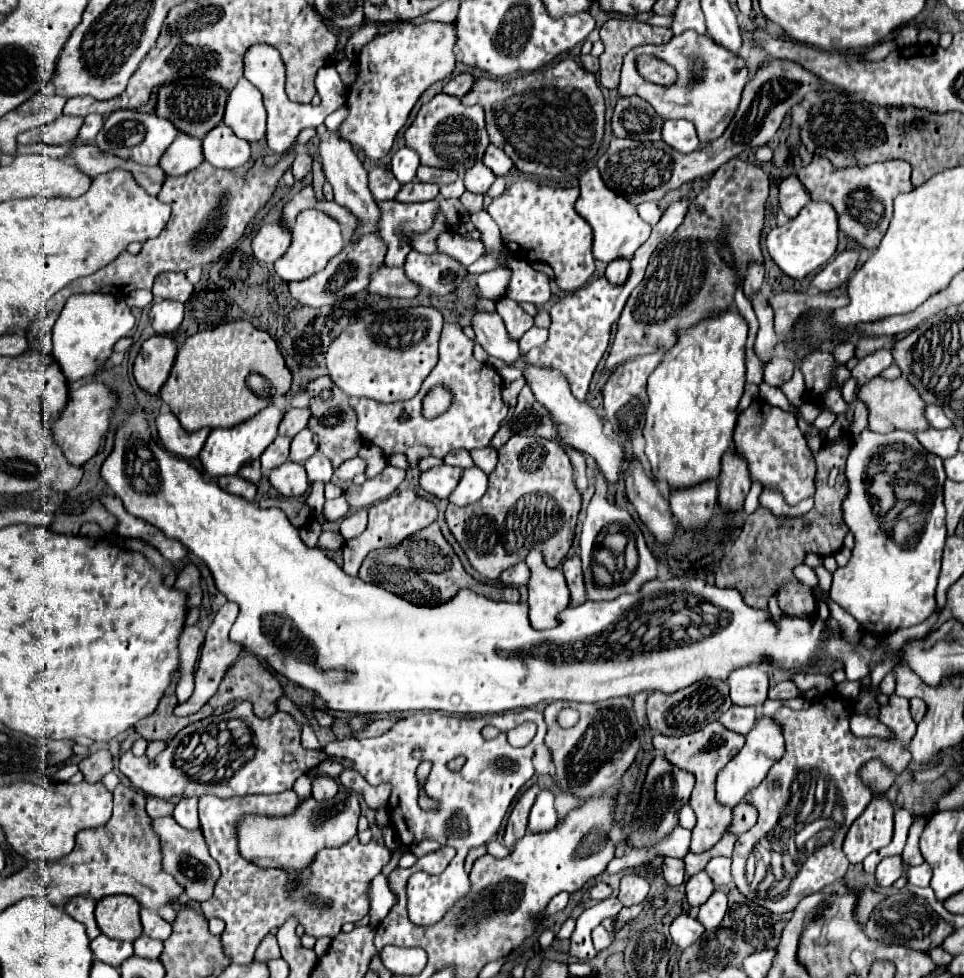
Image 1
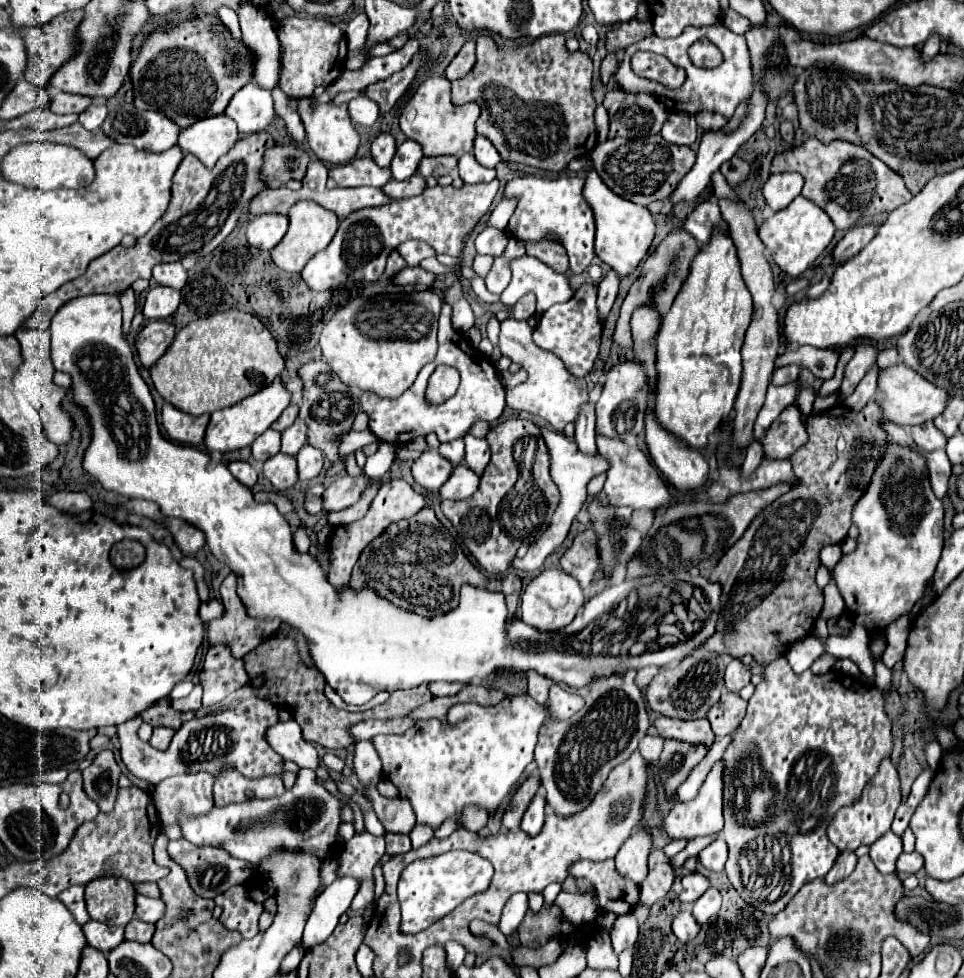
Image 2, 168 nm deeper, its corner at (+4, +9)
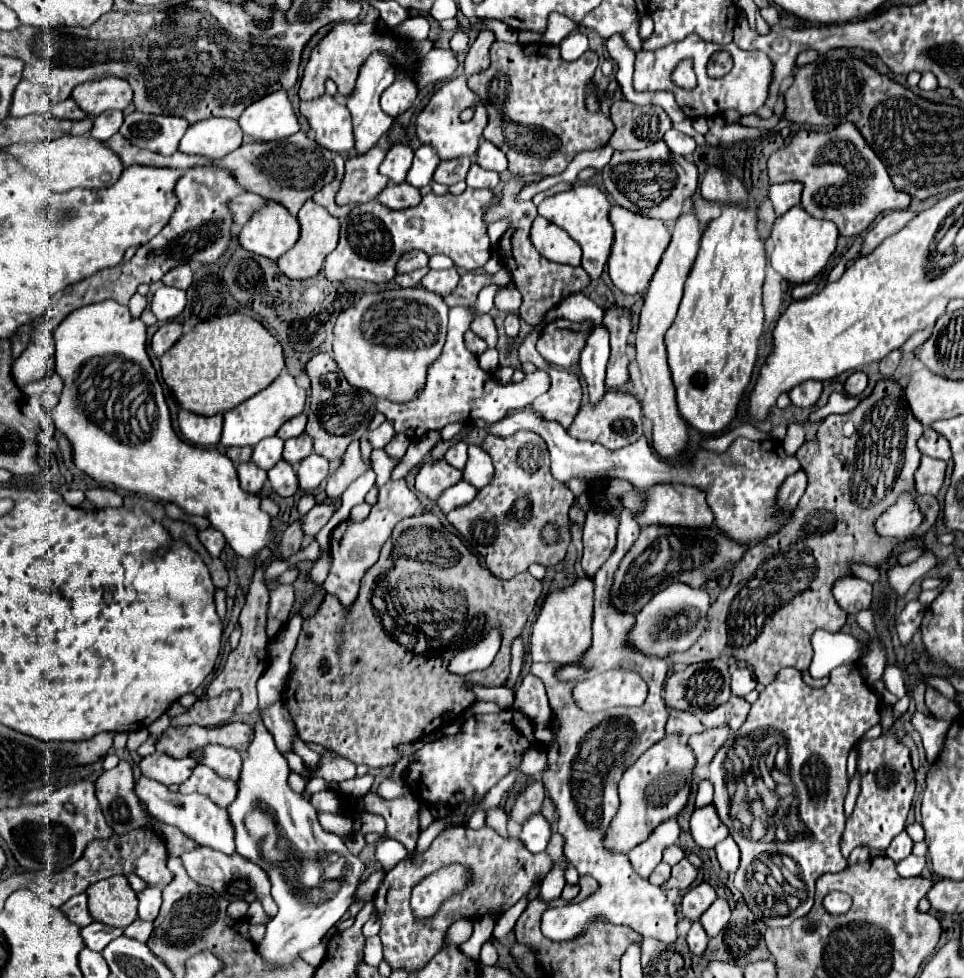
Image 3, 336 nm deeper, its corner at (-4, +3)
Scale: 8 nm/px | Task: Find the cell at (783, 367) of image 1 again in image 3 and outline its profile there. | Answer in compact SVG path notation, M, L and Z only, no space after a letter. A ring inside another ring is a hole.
M806 381L804 385L798 385L796 389L792 389L790 399L796 407L812 407L814 403L818 403L820 395L822 395L822 383Z

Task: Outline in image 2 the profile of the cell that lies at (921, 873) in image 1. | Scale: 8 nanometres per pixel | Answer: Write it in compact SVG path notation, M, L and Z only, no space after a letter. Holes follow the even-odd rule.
M916 851L914 853L902 853L900 859L898 859L898 863L896 863L896 869L898 869L898 873L910 873L910 875L914 875L920 869L924 869L924 859Z

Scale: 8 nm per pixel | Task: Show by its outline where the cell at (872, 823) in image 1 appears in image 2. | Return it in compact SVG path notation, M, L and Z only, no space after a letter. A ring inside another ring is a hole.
M888 759L888 763L880 767L880 775L876 775L876 779L868 783L864 795L852 807L842 807L836 813L836 819L828 827L828 837L840 851L856 851L860 845L872 845L890 829L898 805L900 805L900 779L896 767Z

